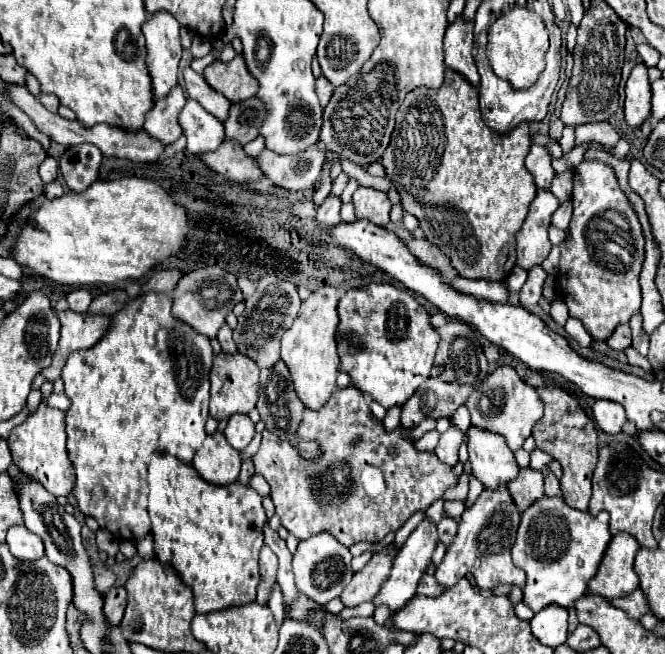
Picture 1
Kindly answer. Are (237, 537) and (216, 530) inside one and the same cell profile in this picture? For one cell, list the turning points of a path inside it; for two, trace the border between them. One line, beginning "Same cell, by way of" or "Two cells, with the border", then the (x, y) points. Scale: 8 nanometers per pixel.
Same cell, by way of (227, 530)

